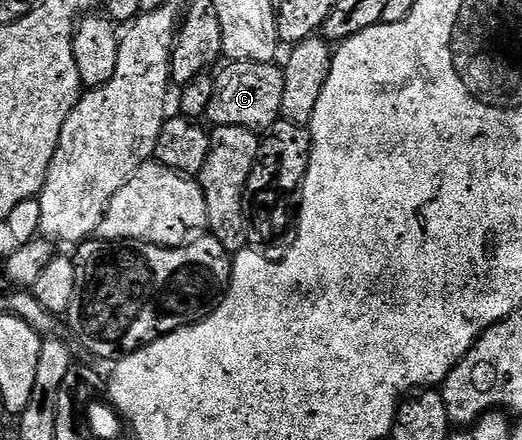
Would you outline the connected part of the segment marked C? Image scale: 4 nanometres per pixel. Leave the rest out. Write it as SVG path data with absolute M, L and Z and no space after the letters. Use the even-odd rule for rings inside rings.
M233 62L214 75L213 100L205 115L212 127L236 126L256 132L268 130L281 118L281 99L285 96L285 76L282 65L275 62Z

